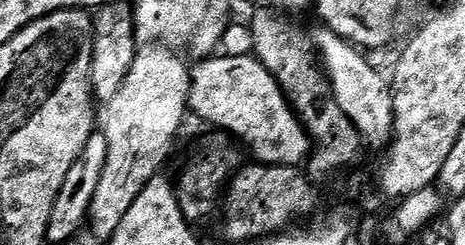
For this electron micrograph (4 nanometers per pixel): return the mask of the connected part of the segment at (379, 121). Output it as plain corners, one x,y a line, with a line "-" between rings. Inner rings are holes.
330,29
315,31
313,38
315,46
321,52
321,62
324,71
327,73
327,80
331,83
333,97
337,97
337,105
341,105
341,110
345,112
345,117
359,130
359,135
368,148
386,148
390,143
392,135
395,133
395,114
393,113
393,93
388,76
383,76
369,60
366,59
364,52
360,48
350,44
346,39
336,35

